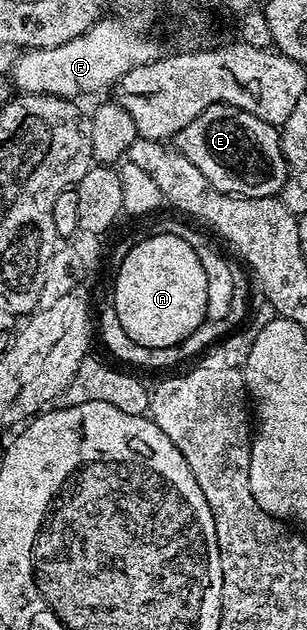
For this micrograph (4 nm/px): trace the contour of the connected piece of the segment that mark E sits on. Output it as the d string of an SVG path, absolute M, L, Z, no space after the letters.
M221 104L206 108L206 112L202 112L194 120L190 120L190 124L186 124L186 128L182 128L176 133L174 146L182 156L186 156L186 160L190 160L190 164L194 164L194 168L198 168L198 172L202 172L202 176L206 176L206 180L210 180L210 184L214 184L216 190L221 190L223 194L236 194L239 198L275 198L283 191L284 185L288 183L290 171L288 162L284 159L284 153L282 152L280 130L270 125L269 122L258 120L258 116L250 116L250 112L242 112L233 106Z

